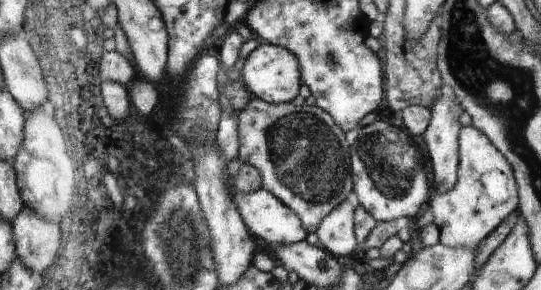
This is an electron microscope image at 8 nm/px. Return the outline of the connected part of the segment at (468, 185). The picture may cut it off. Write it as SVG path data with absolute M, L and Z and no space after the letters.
M473 125L460 130L459 180L447 194L435 194L428 205L445 246L475 250L519 208L519 187L512 165L491 139Z

